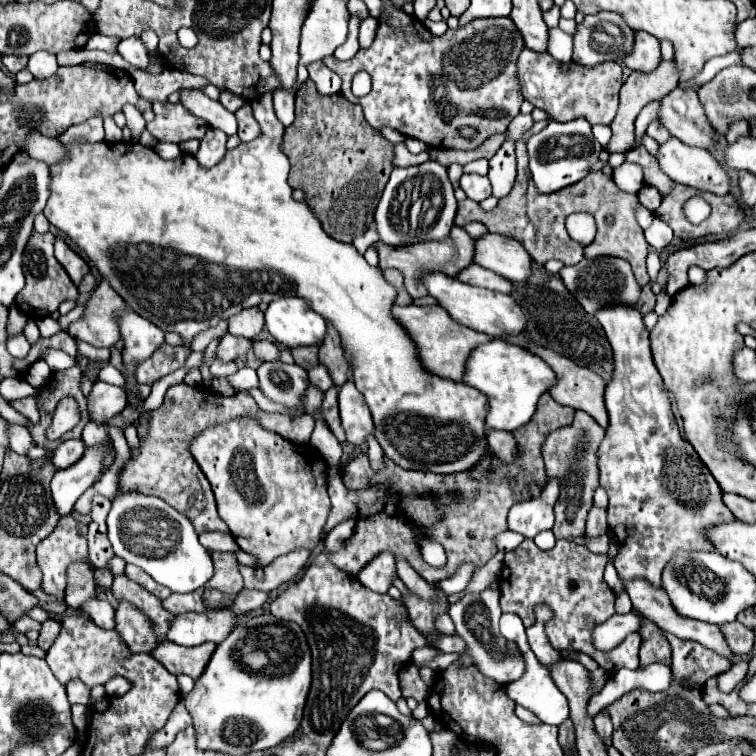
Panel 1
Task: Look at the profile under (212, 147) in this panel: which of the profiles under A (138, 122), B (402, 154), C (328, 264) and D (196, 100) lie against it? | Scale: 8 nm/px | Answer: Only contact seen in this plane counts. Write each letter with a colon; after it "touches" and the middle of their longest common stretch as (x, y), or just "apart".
A: apart
B: apart
C: touches (209, 167)
D: touches (220, 130)

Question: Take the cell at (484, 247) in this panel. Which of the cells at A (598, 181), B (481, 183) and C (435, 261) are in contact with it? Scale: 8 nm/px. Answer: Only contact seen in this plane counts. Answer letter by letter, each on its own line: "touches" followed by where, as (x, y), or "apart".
A: touches (515, 239)
B: apart
C: touches (474, 251)

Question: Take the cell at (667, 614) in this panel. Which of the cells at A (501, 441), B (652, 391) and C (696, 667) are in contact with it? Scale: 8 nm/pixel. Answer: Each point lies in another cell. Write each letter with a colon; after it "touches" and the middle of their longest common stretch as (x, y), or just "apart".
A: apart
B: touches (646, 580)
C: touches (700, 644)

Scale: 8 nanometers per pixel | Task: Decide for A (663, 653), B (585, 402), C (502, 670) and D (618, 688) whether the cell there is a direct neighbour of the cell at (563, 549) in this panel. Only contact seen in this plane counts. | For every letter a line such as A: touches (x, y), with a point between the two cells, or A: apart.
A: touches (638, 647)
B: apart
C: touches (499, 601)
D: touches (623, 668)

